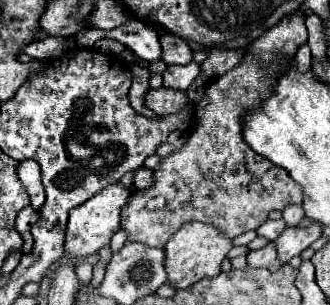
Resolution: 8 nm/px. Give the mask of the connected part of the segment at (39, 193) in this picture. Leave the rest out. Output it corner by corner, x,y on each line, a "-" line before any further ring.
31,159
21,161
17,167
17,177
21,181
21,185
27,189
29,197
31,197
31,207
39,209
45,201
45,191
41,185
41,173
39,173
39,165

